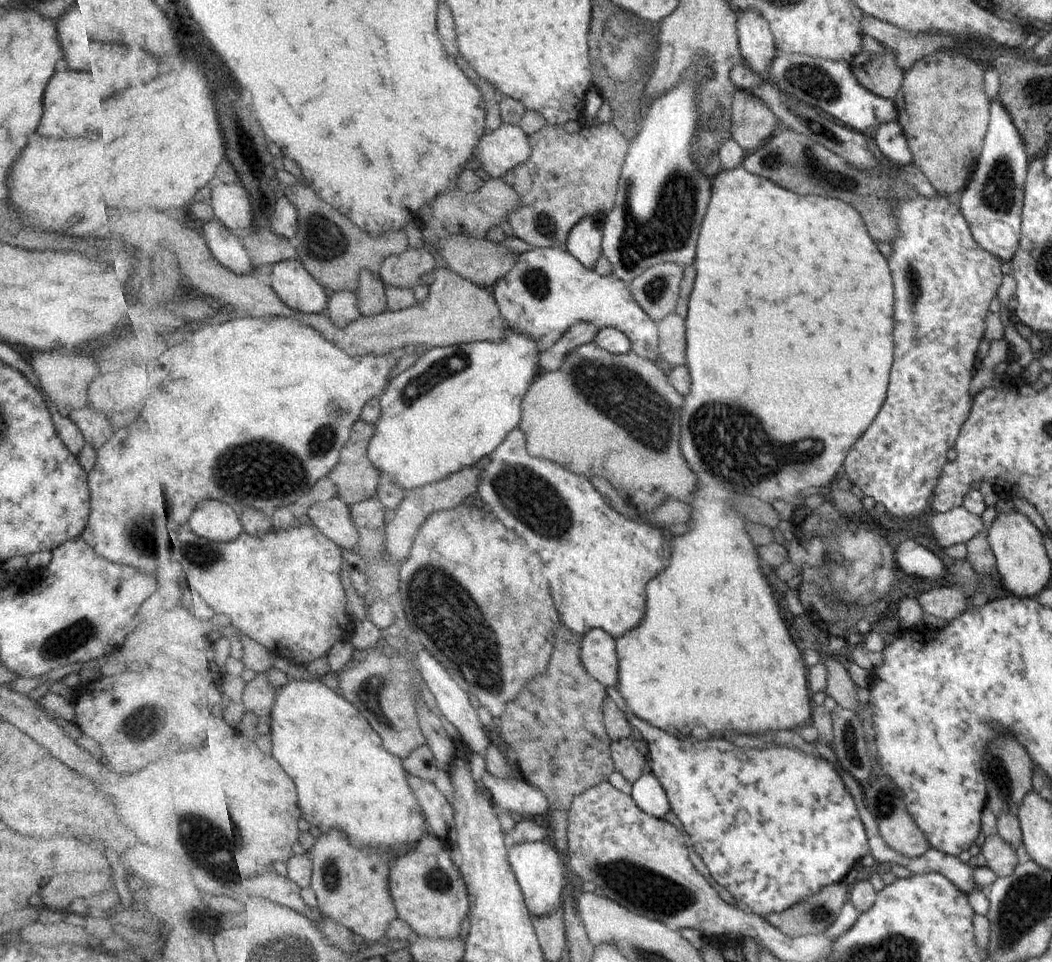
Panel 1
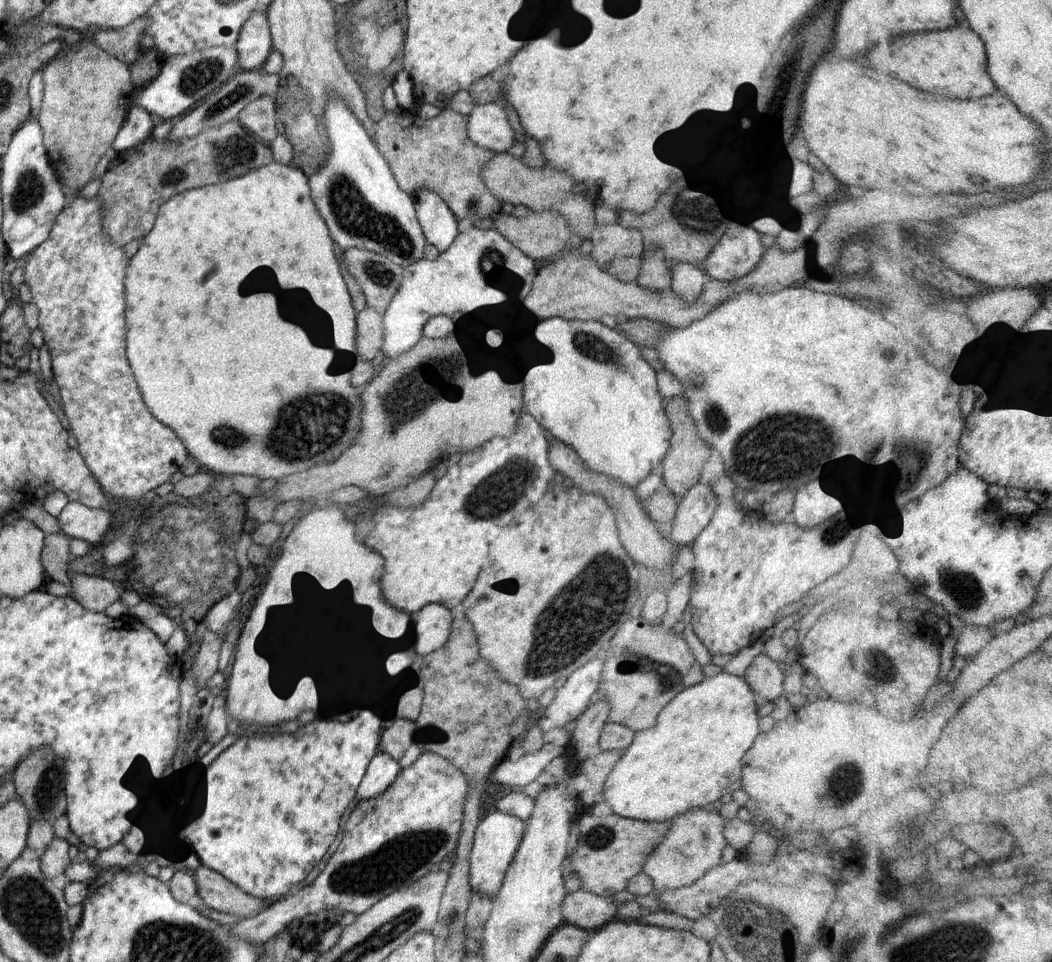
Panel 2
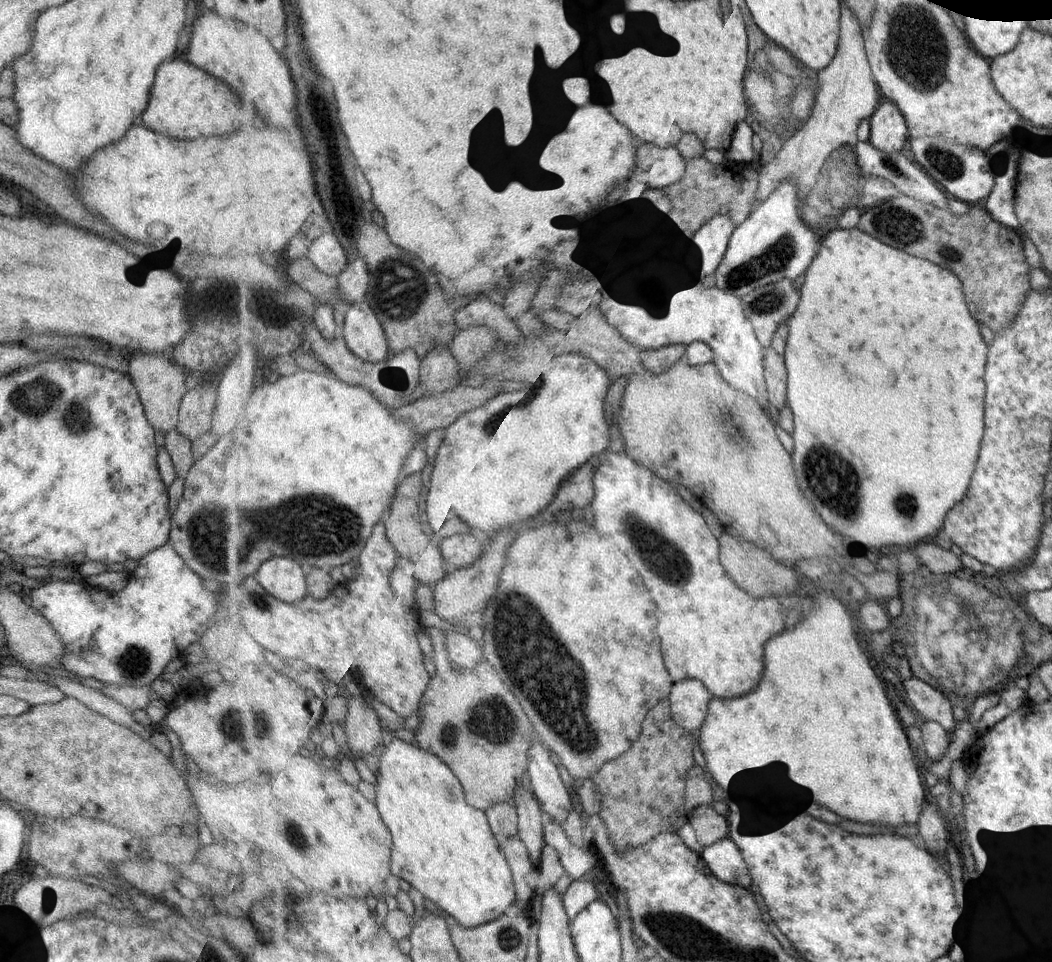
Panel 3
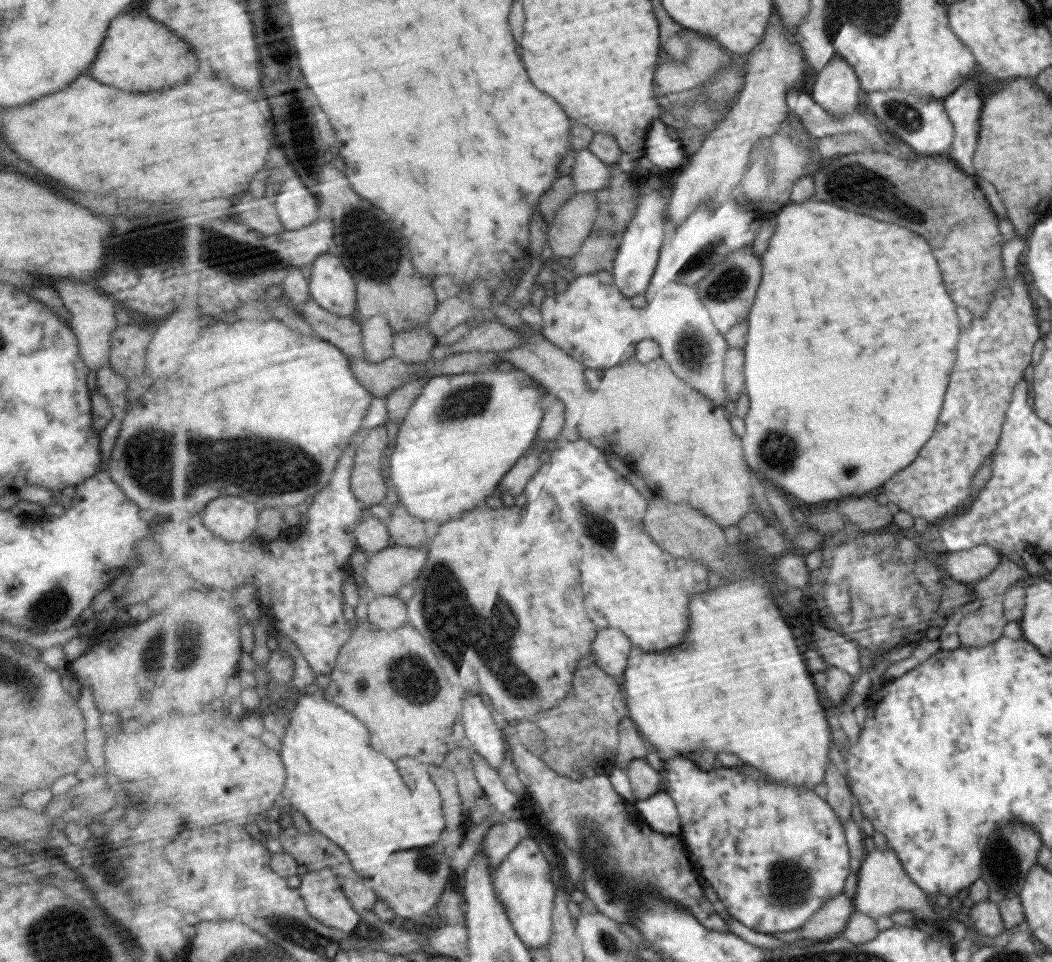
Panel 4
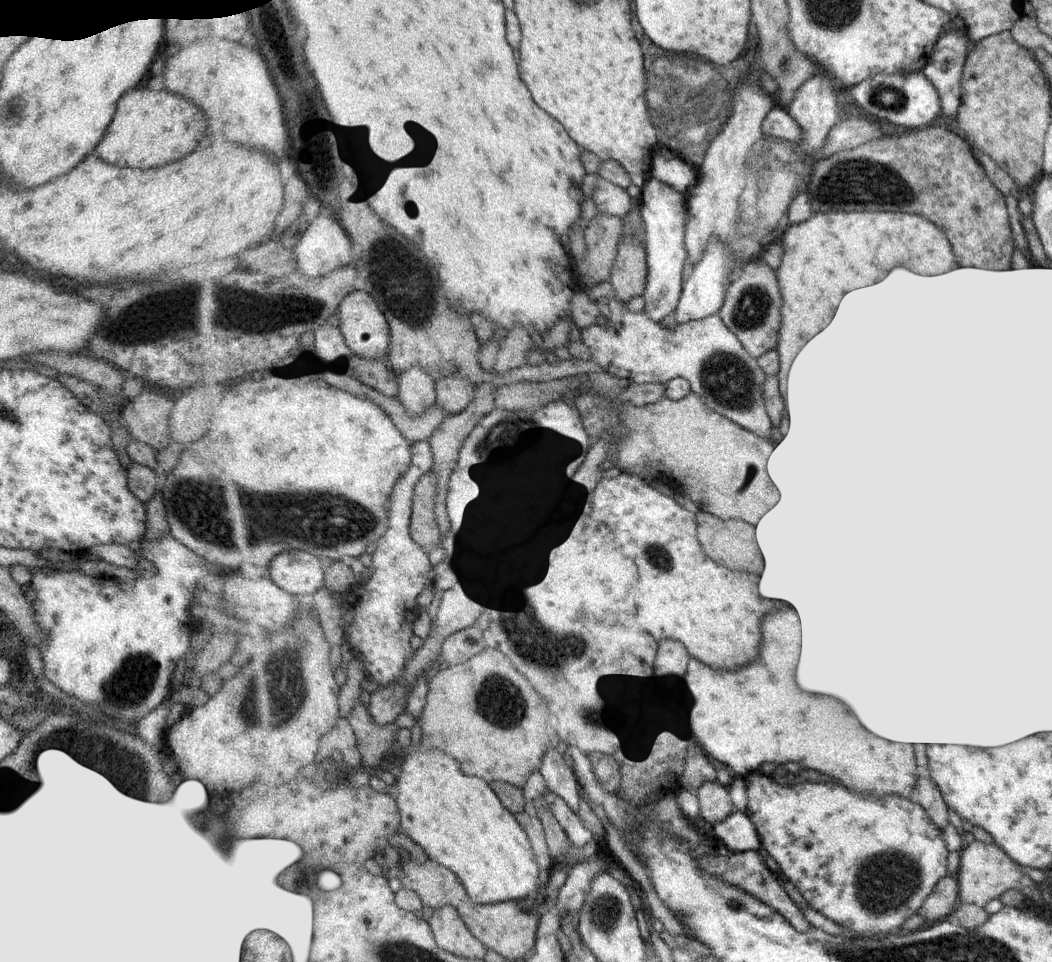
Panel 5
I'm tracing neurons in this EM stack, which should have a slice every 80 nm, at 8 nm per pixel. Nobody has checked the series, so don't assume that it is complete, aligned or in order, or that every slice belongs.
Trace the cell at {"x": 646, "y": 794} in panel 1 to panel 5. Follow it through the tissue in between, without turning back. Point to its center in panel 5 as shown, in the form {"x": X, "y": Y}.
{"x": 737, "y": 832}

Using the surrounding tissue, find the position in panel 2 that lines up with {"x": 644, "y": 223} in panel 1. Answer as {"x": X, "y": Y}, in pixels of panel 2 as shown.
{"x": 376, "y": 211}

